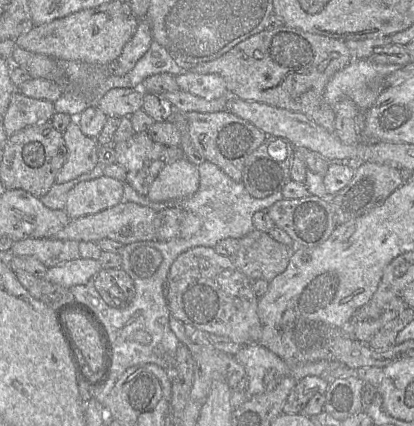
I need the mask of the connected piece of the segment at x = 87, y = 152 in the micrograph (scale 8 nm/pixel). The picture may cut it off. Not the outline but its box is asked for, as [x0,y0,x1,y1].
[55,118,98,184]

